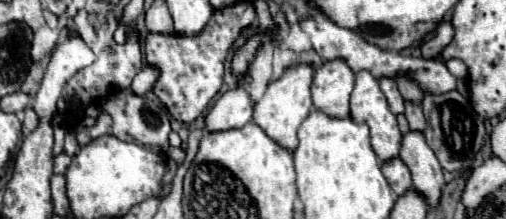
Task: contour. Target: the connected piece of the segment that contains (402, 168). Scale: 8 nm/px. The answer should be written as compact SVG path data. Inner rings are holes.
M392 158L382 162L382 174L386 176L390 188L402 196L410 186L412 186L412 176L410 176L410 168L406 168L406 164L400 158Z

